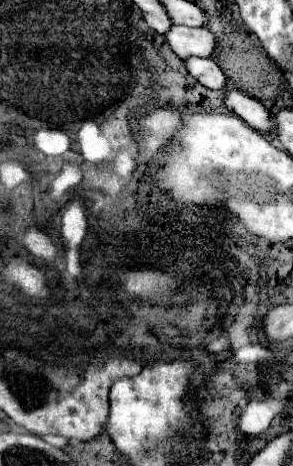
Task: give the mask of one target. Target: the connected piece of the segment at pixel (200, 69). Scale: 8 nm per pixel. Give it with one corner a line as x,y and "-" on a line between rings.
189,58
185,66
189,74
209,90
223,90
227,84
223,70
211,58

